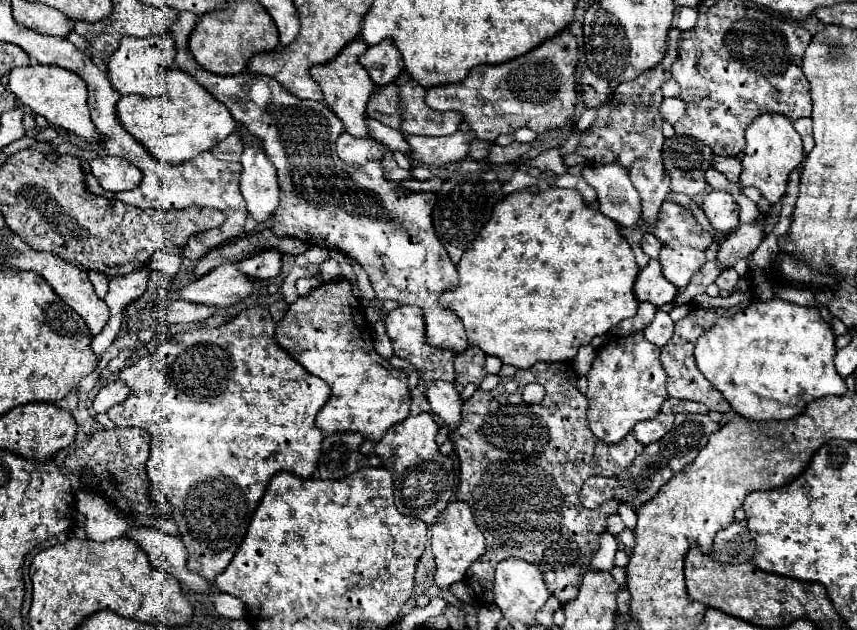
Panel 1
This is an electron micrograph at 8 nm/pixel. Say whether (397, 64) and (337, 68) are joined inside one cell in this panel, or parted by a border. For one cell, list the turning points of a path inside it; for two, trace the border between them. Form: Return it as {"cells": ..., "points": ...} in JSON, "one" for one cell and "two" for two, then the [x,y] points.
{"cells":"two","points":[[369,46],[366,52],[360,55],[359,62],[377,86]]}

